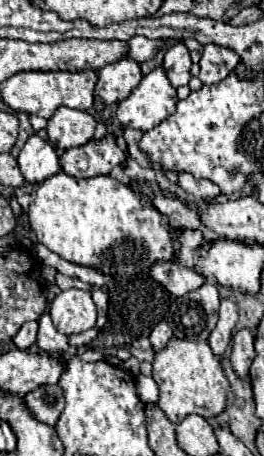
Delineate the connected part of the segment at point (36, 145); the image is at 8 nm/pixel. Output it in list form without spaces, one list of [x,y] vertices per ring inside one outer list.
[[[31,135],[27,139],[17,161],[19,161],[21,173],[27,183],[41,183],[47,177],[61,171],[59,157],[57,157],[55,149],[39,135]]]

